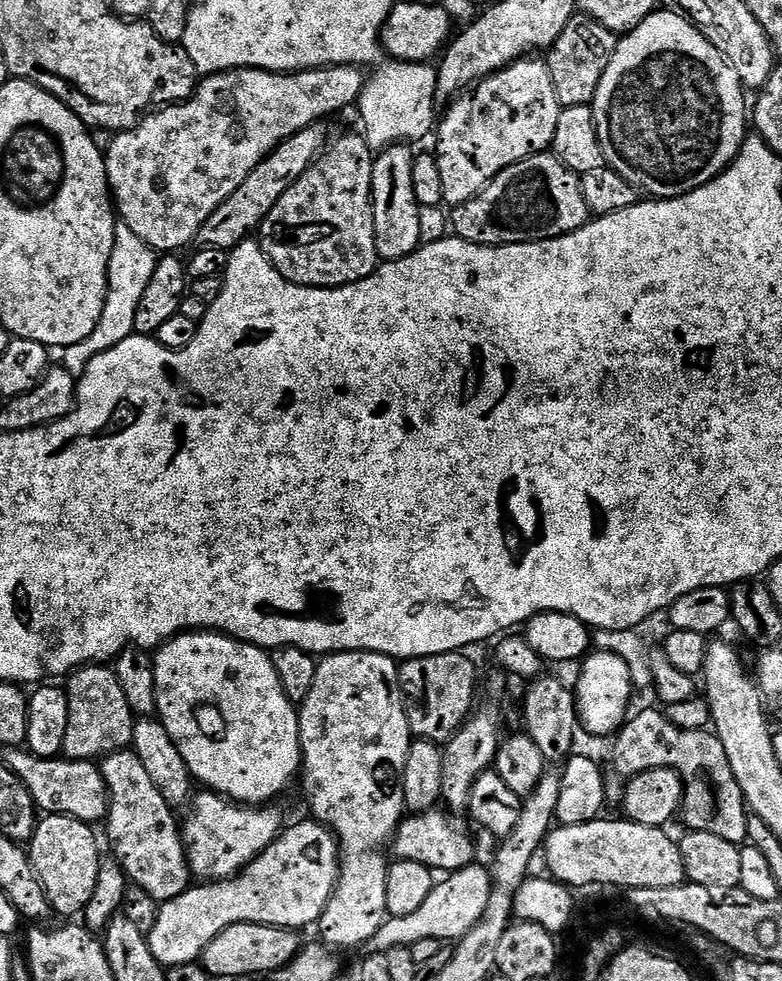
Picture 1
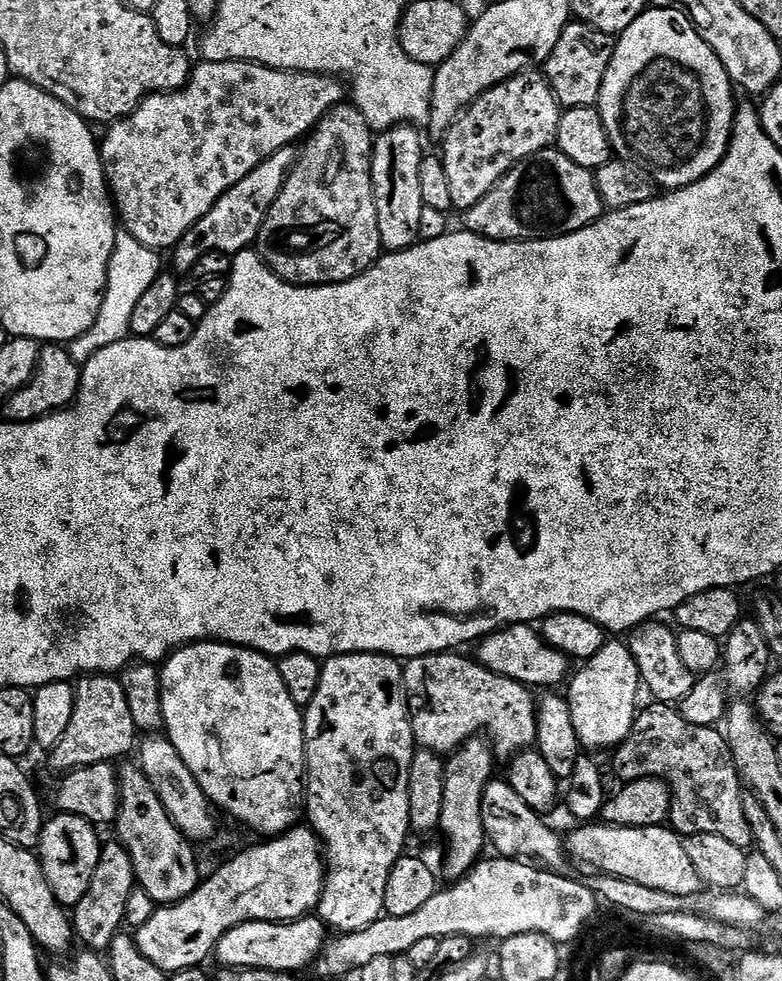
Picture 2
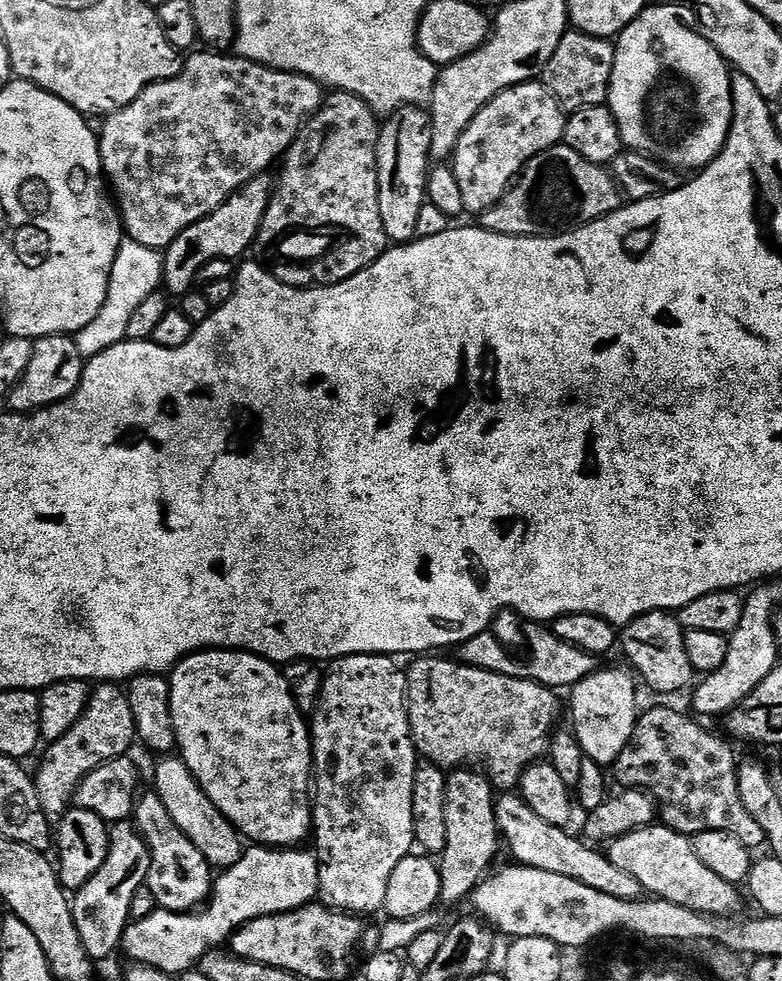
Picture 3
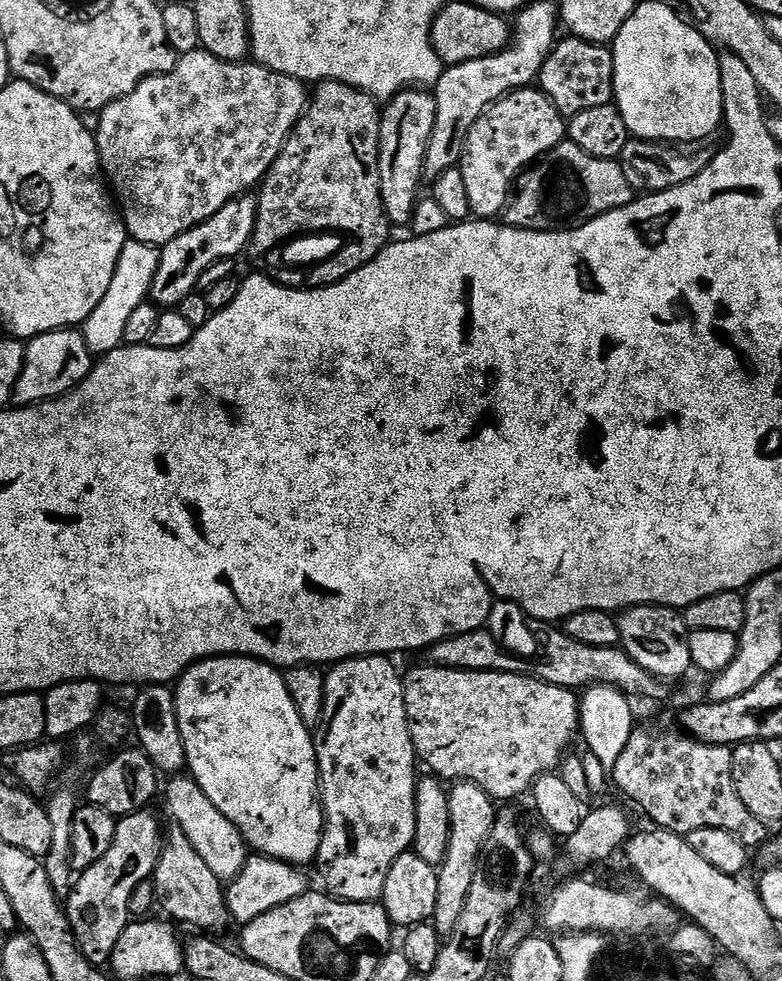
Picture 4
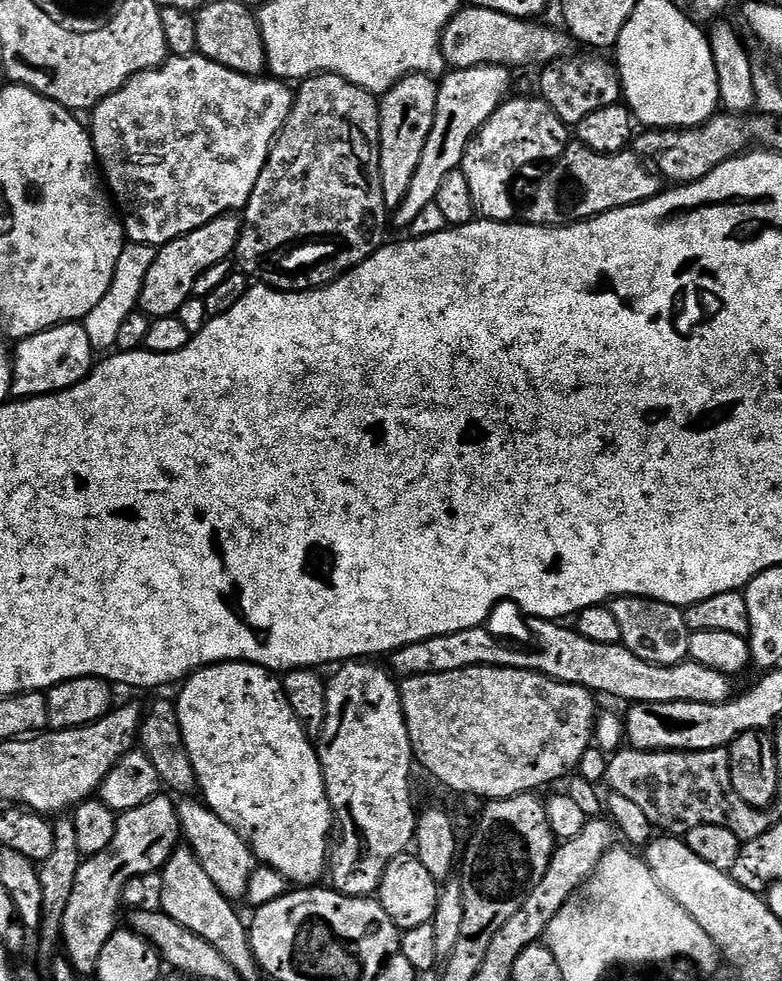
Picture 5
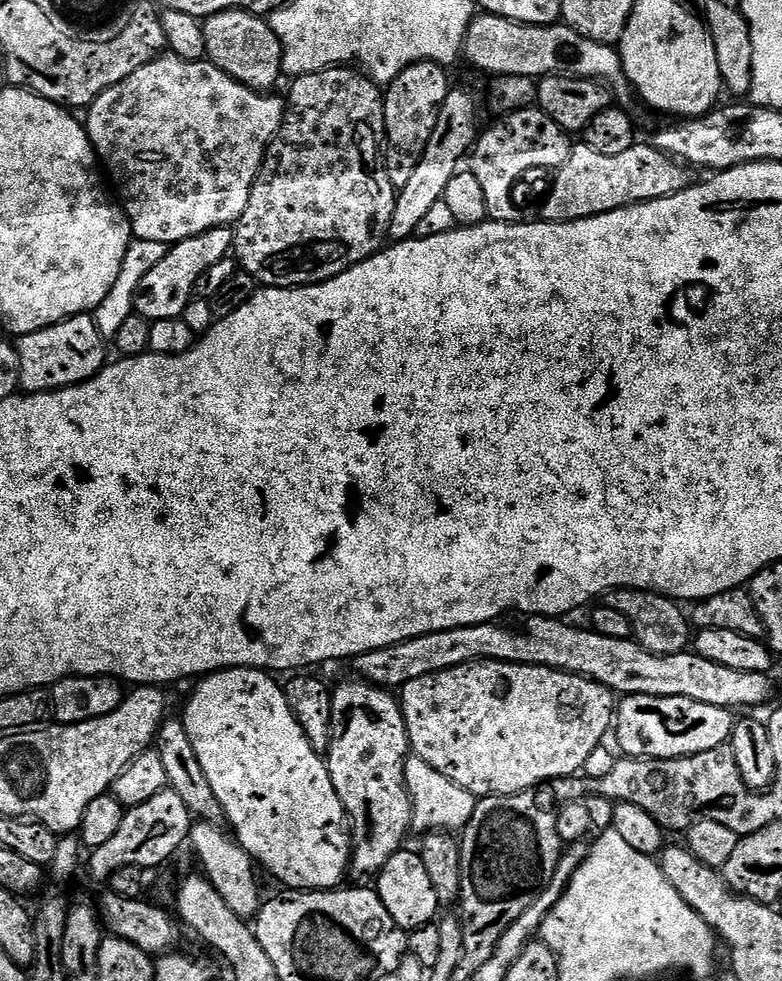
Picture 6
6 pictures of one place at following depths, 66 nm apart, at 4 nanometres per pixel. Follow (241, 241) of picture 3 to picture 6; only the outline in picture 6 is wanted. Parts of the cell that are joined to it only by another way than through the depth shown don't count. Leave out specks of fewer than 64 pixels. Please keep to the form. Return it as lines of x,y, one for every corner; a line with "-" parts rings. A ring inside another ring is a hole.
228,226
206,230
194,238
171,245
166,258
162,258
162,262
158,262
139,283
132,303
133,311
150,321
183,317
186,306
194,298
195,282
206,270
227,257
233,248
234,232

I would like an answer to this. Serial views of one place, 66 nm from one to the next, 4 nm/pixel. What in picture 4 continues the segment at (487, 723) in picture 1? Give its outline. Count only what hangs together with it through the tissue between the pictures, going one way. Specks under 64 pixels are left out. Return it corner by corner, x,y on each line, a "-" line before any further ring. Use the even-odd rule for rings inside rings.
462,780
451,785
448,801
450,802
450,842
446,850
446,858
438,865
437,905
432,923
442,938
453,932
462,910
465,909
466,898
470,894
470,885
474,882
476,868
480,864
480,855
484,849
486,838
490,838
490,830
498,815
497,801
493,800
482,786
469,780

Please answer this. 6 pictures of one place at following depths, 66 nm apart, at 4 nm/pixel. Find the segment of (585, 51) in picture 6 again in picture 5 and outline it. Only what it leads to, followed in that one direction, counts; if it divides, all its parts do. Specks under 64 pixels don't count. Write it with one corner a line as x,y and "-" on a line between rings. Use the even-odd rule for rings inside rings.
461,7
456,17
444,28
441,40
444,63
452,70
482,66
517,70
516,68
528,68
531,64
555,64
557,60
566,60
577,51
578,45
567,31
540,23
544,22
519,20
498,10

